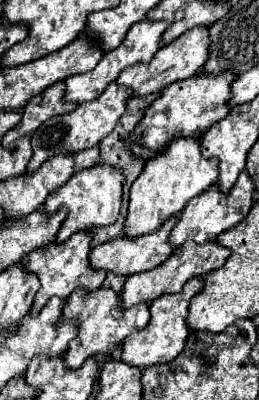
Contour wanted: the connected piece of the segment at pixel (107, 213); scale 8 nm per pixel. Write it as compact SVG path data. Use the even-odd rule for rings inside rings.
M102 164L88 168L88 170L80 170L74 176L70 176L64 188L60 188L60 192L52 194L44 202L44 212L48 216L58 212L60 208L68 210L68 216L56 234L56 244L66 242L76 232L88 232L98 226L114 224L120 214L120 206L122 206L122 182L124 182L122 172L114 170L112 166L102 166Z

